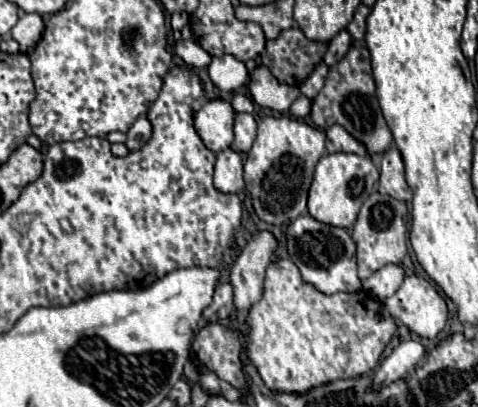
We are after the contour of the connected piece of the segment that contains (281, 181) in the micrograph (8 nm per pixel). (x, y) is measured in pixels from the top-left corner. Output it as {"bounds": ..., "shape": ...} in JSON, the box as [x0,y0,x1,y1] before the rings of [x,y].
{"bounds":[244,115,326,225],"shape":[[[288,115],[266,117],[258,123],[258,137],[246,155],[244,181],[252,195],[256,215],[272,225],[286,225],[300,215],[306,215],[306,197],[312,183],[314,167],[326,153],[326,135]]]}

